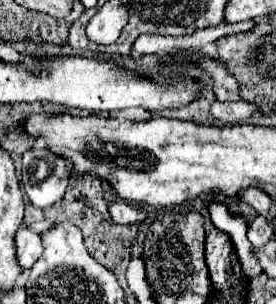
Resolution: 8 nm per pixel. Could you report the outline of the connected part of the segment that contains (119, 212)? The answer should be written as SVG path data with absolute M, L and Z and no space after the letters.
M121 200L109 204L109 214L111 214L113 222L117 222L117 224L139 224L147 218L147 212L143 208L121 202Z

